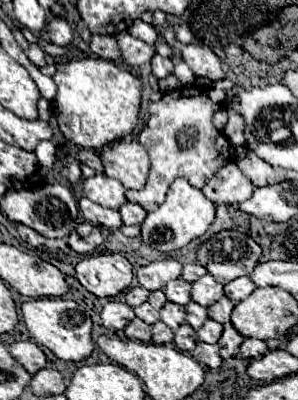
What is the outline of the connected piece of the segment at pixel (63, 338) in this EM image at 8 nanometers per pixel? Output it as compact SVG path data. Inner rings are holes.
M37 298L29 300L21 306L25 326L31 334L31 338L39 344L49 348L57 358L67 362L79 362L93 352L93 340L91 340L91 318L81 310L81 306L73 300L63 298Z

